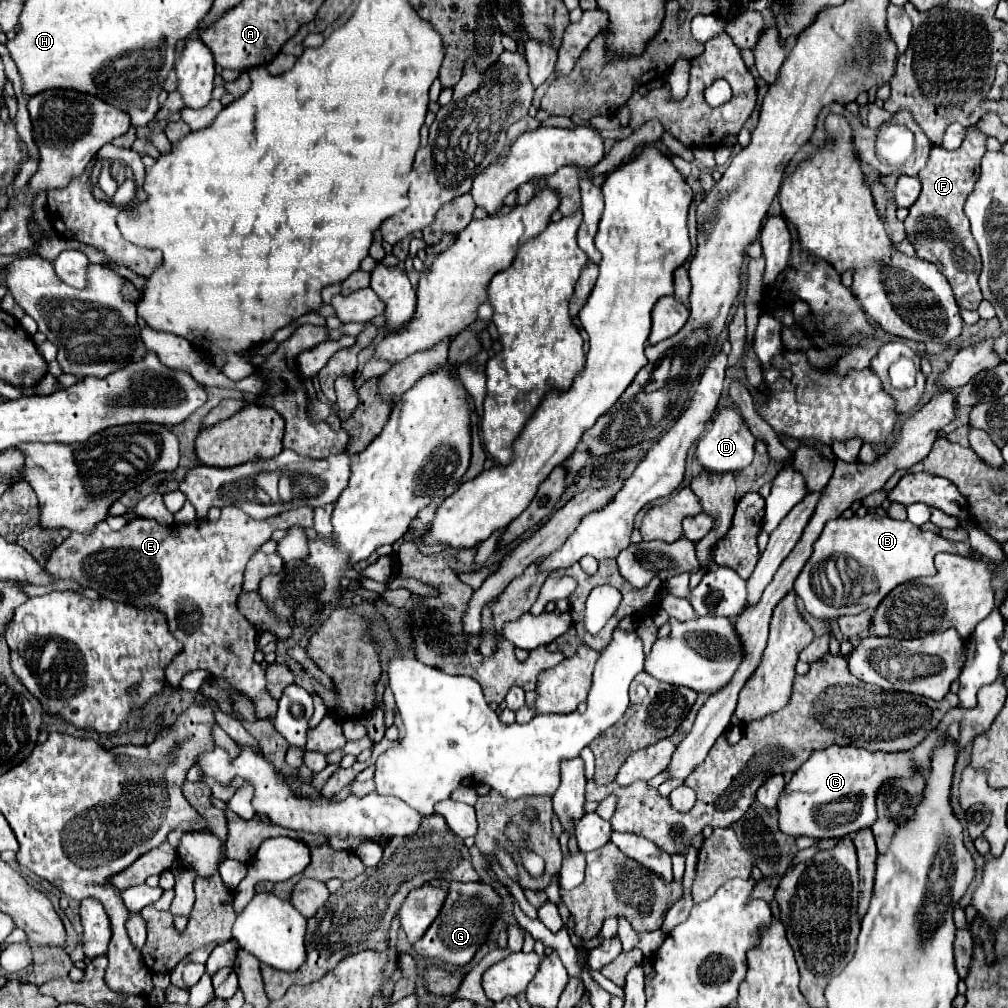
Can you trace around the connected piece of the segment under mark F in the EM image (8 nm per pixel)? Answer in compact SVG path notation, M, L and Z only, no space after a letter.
M970 127L966 129L964 143L956 151L934 147L928 165L918 173L918 179L922 183L920 197L910 207L910 213L904 221L906 237L916 247L916 255L920 259L932 261L934 265L940 265L938 269L950 281L958 305L966 309L976 309L982 301L978 287L978 275L982 267L980 253L970 233L968 217L964 215L964 203L974 191L974 183L980 177L980 159L986 153L986 139L988 137L978 127Z

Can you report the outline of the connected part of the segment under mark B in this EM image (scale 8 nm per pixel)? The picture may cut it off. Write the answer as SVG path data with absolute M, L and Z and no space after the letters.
M870 513L866 517L838 517L826 523L814 543L814 553L800 571L794 591L804 601L806 611L816 619L826 621L856 615L864 609L876 609L880 599L896 585L934 575L934 555L940 551L958 553L962 557L982 557L968 543L948 541L934 531L920 531L910 521L894 521Z

